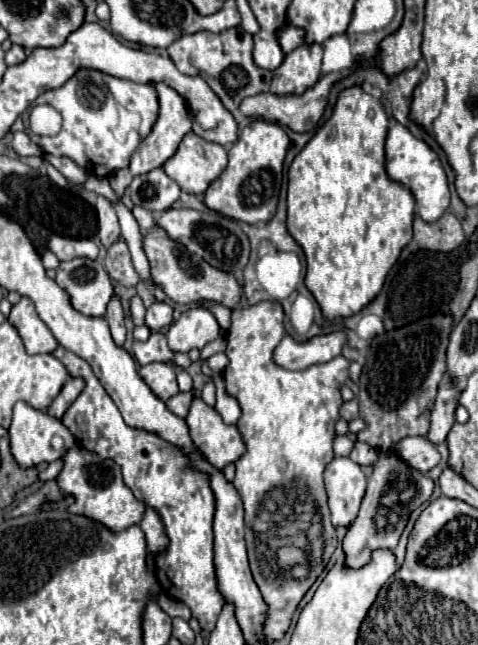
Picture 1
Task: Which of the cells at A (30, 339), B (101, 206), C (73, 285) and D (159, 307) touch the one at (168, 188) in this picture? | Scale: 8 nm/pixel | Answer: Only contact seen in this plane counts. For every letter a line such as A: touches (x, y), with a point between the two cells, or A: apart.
A: apart
B: apart
C: apart
D: apart

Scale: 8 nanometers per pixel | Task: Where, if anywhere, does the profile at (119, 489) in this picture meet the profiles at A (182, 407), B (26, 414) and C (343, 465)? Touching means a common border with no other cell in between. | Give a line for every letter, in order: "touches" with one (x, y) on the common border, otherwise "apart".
A: apart
B: touches (67, 450)
C: apart

